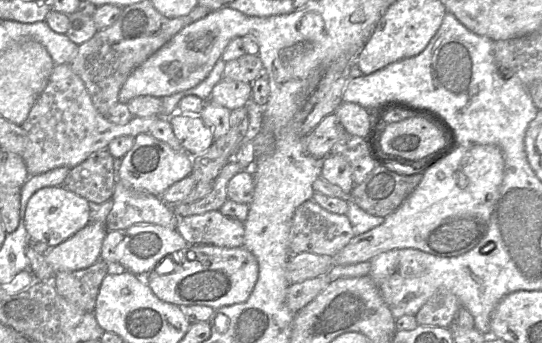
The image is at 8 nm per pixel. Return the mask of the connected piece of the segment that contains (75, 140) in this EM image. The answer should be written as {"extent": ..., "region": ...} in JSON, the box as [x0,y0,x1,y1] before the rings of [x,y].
{"extent":[21,64,160,176],"region":[[[69,64],[54,65],[49,82],[21,125],[27,133],[27,145],[22,158],[30,176],[58,167],[74,168],[91,154],[107,149],[109,143],[120,136],[136,137],[149,133],[160,117],[132,117],[125,125],[108,121],[94,107],[82,79]]]}

